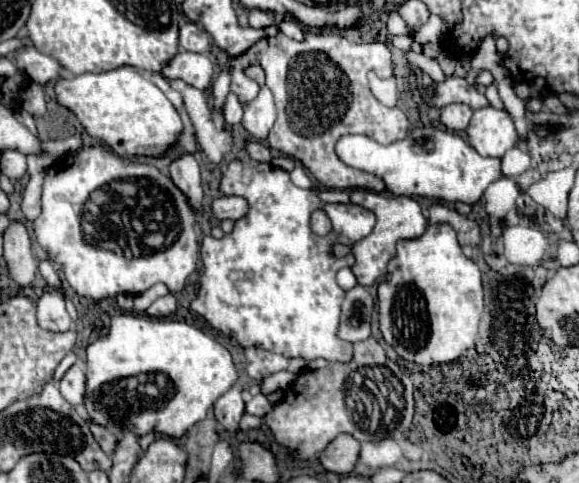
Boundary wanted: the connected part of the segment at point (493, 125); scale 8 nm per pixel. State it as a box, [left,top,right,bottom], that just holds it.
[466,105,518,157]

